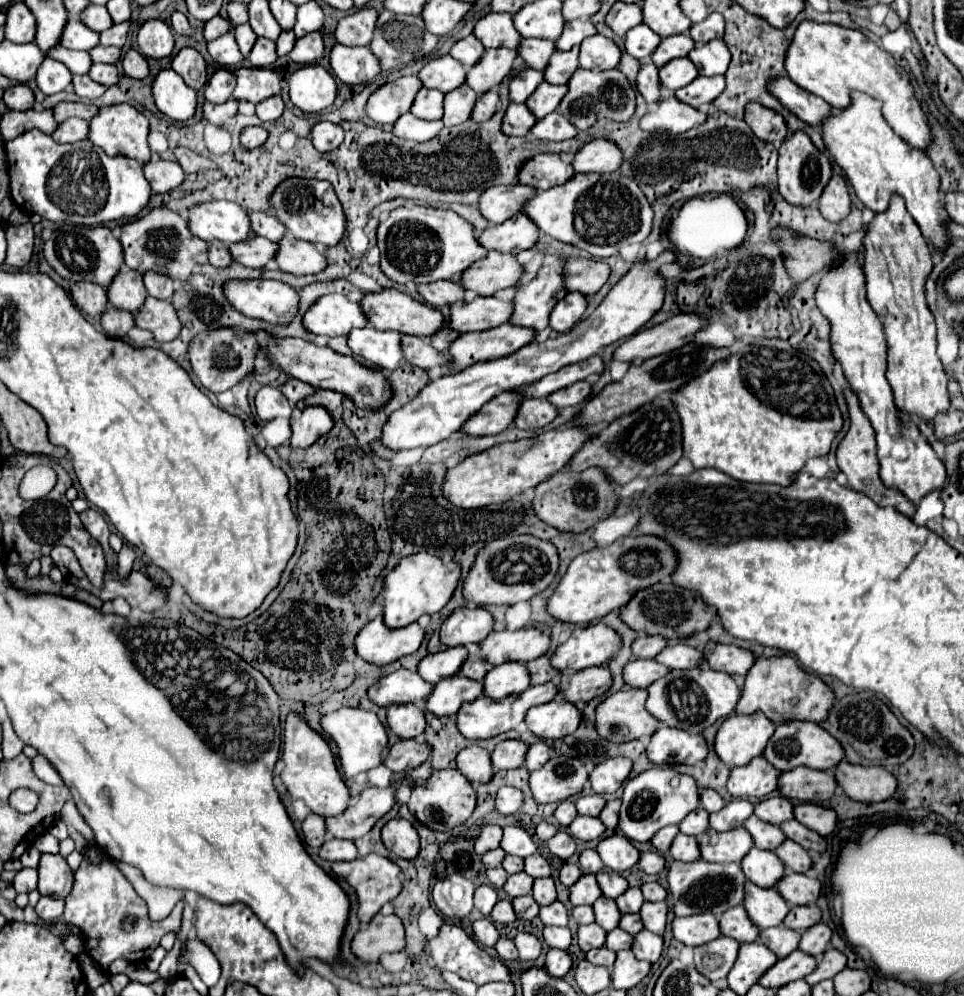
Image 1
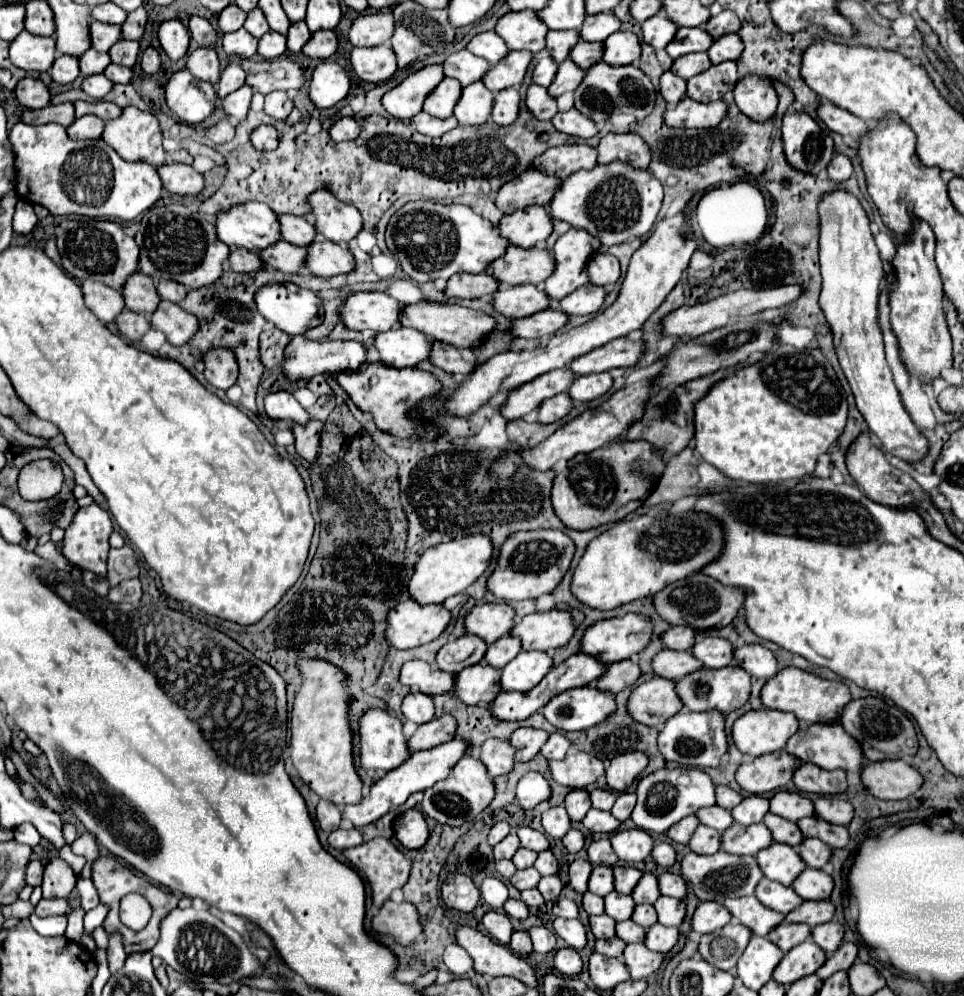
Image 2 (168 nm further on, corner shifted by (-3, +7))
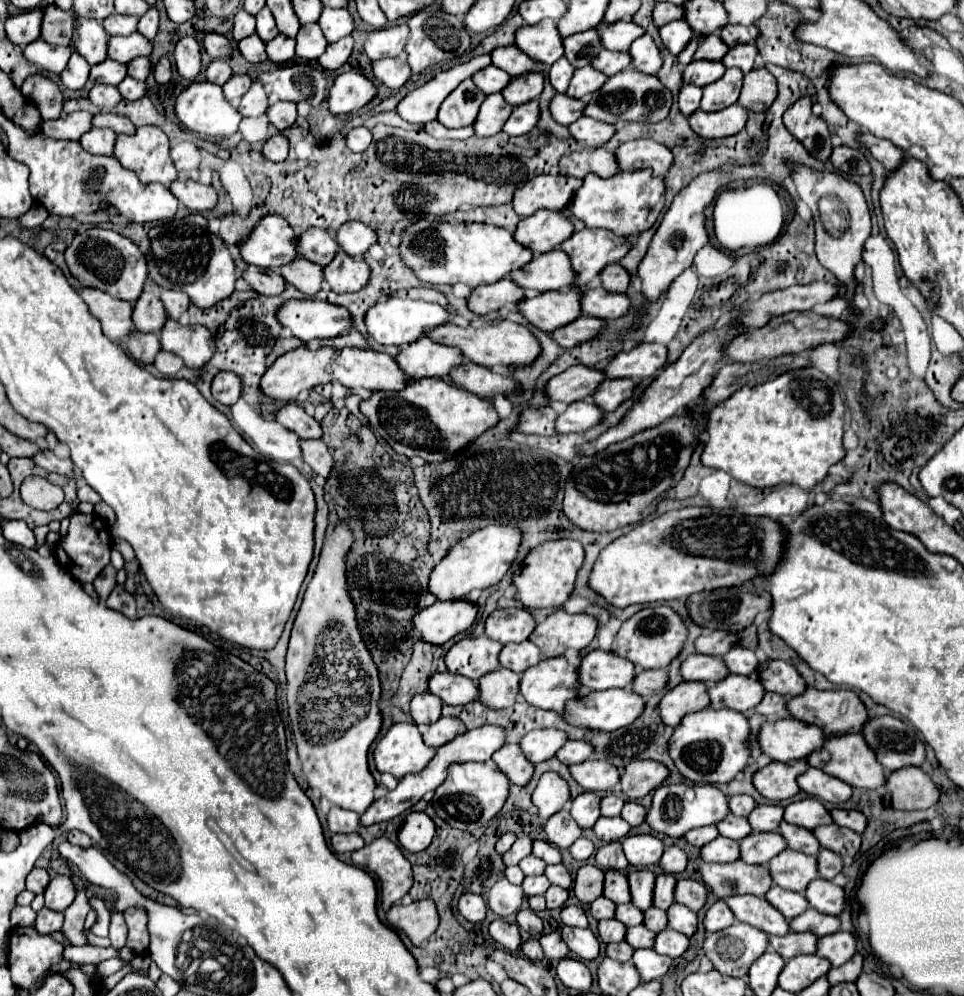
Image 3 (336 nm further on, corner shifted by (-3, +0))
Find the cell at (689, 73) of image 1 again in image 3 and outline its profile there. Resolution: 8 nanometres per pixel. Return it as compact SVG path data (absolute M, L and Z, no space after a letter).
M699 59L695 63L689 63L683 69L683 83L693 83L697 87L705 87L705 85L717 81L723 73L725 73L725 67L719 61Z

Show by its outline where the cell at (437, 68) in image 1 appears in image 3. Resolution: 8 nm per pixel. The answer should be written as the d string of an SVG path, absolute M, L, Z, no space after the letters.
M487 65L487 67L479 69L471 79L473 79L473 83L475 83L485 95L489 95L489 93L501 91L501 89L509 83L511 77L509 77L505 71L501 71L499 67Z

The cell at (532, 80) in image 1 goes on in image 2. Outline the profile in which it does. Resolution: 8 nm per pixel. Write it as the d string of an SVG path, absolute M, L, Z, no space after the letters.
M549 54L543 56L543 58L537 62L537 66L535 66L533 82L539 84L539 86L545 86L545 88L547 88L547 86L553 82L553 78L555 78L557 68L559 68L559 64L557 64L555 60L551 60Z

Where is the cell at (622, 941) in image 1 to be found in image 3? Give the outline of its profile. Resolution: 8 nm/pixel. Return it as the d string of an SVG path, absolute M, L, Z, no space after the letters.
M643 925L629 927L629 929L627 929L627 935L625 935L625 941L627 941L633 949L653 947L653 943L655 943L655 933L647 931L647 927L643 927Z

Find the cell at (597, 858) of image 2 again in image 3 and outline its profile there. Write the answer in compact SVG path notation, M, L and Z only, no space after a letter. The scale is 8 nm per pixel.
M613 841L613 843L605 843L603 847L597 849L595 853L595 863L601 867L601 869L615 869L615 871L623 871L629 867L625 855L623 855L623 849L621 849L621 843L619 841Z

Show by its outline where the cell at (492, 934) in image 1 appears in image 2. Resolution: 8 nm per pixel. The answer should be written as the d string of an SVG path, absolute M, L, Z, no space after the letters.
M489 910L489 912L483 916L483 926L487 928L487 932L489 932L499 944L505 944L505 946L509 944L511 934L513 934L513 926L511 926L511 920L509 920L507 914Z

